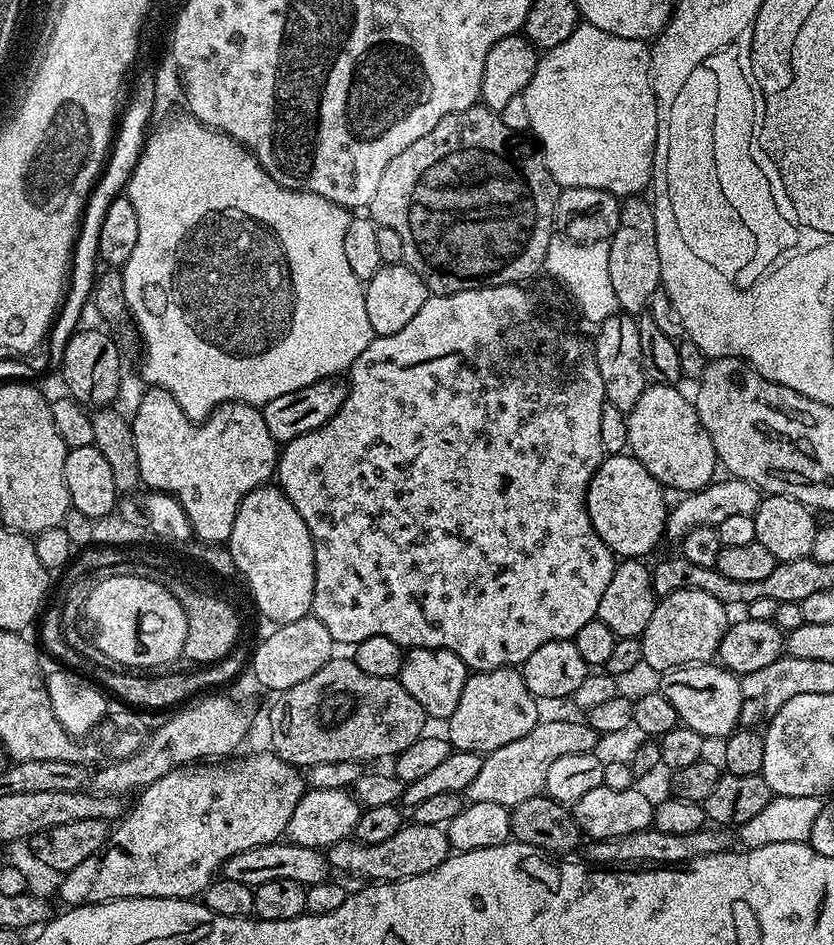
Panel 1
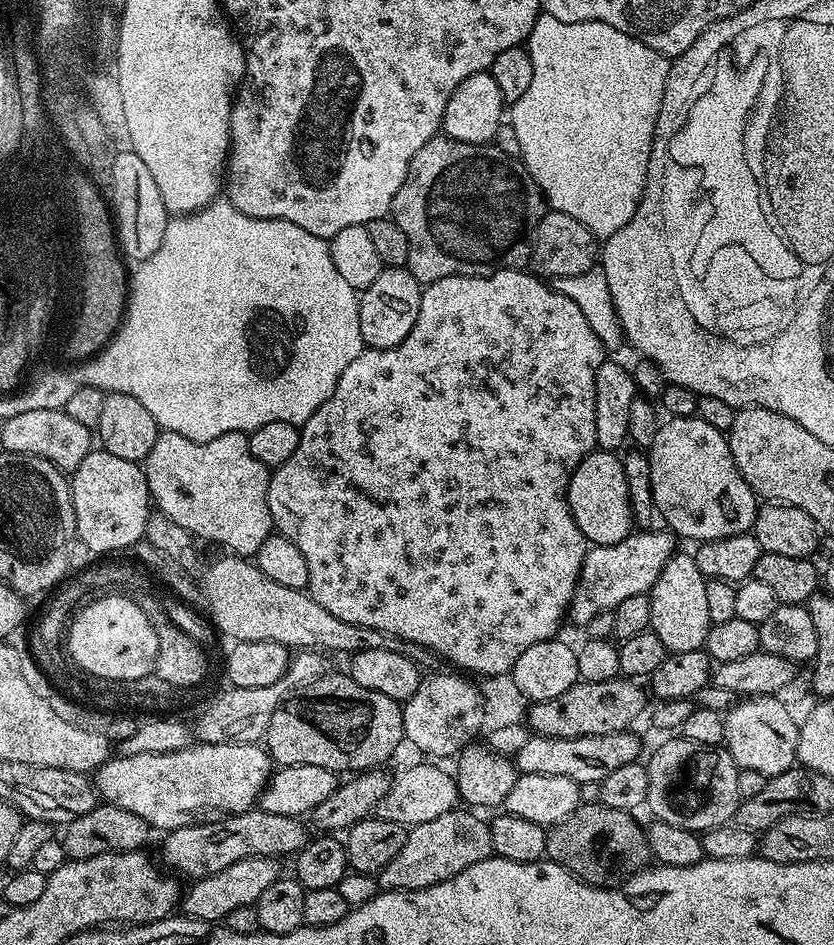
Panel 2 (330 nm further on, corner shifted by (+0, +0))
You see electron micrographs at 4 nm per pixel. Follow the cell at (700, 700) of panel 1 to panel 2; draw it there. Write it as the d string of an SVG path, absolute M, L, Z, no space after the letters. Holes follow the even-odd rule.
M772 694L741 699L724 717L724 744L737 768L758 770L767 776L777 776L796 763L800 724L786 705Z

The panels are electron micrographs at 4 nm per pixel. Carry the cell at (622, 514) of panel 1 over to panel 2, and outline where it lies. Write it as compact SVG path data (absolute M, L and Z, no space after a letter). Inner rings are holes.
M594 450L574 470L568 487L570 514L589 545L617 544L634 531L632 503L626 490L624 461L616 452Z

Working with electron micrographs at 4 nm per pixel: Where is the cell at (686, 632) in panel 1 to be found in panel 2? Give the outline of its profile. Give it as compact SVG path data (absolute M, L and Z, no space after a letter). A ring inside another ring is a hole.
M680 550L668 559L666 566L662 566L662 574L658 574L647 598L650 602L650 631L658 634L669 653L703 649L706 634L713 625L706 603L707 585L708 580L702 570L698 570L695 555L688 553L687 556Z

